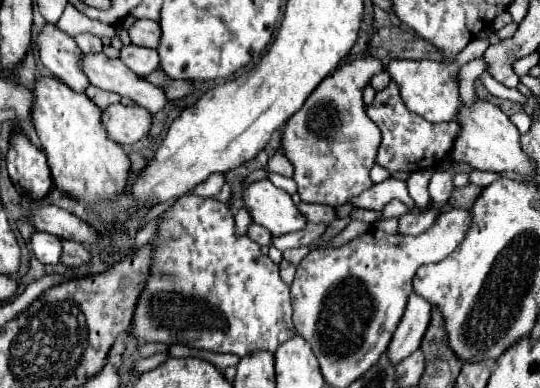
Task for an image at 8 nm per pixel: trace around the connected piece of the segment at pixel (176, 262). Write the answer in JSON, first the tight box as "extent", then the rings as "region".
{"extent":[130,195,294,357],"region":[[[198,195],[174,201],[158,219],[152,247],[150,277],[130,325],[140,343],[180,343],[246,357],[256,349],[276,351],[294,335],[290,285],[280,279],[278,265],[262,255],[258,243],[234,233],[234,215],[226,203]]]}

